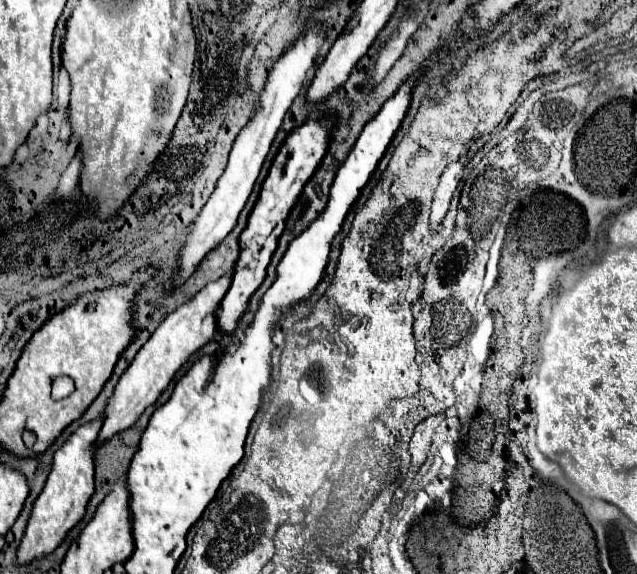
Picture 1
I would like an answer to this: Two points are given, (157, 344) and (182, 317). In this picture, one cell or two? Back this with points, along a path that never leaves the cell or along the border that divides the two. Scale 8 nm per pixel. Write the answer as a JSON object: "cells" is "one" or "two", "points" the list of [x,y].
{"cells":"one","points":[[167,328]]}

